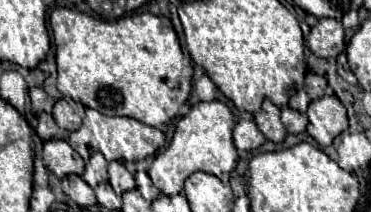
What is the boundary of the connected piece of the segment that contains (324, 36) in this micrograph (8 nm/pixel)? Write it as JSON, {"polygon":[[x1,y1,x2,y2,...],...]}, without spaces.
{"polygon":[[320,18,312,28,306,44,320,58,336,58,346,48,342,22,334,18]]}

